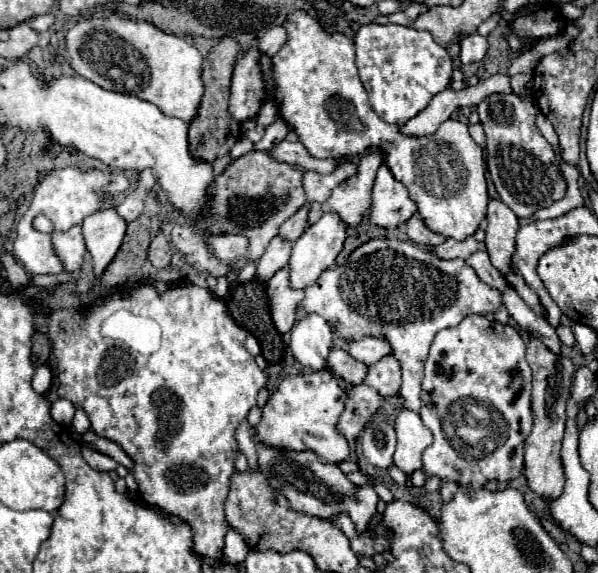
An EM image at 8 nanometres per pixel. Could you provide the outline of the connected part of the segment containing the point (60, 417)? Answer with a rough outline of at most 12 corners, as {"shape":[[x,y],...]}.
{"shape":[[56,399],[50,415],[60,425],[70,425],[74,405],[68,399]]}

